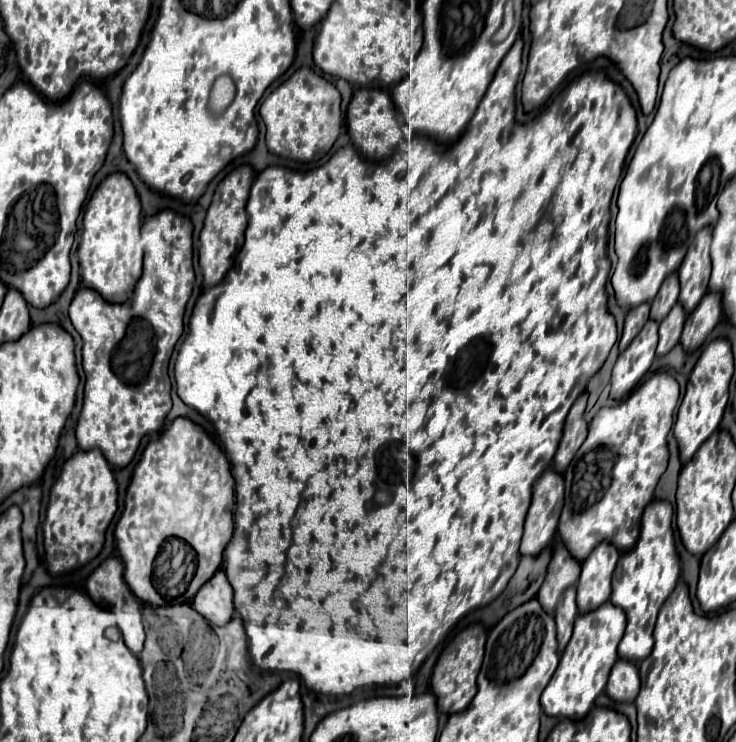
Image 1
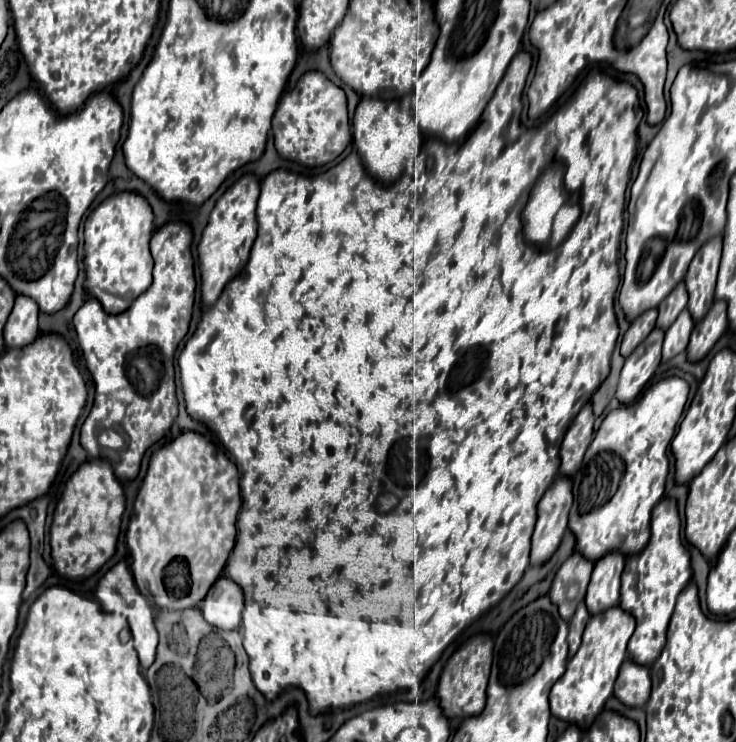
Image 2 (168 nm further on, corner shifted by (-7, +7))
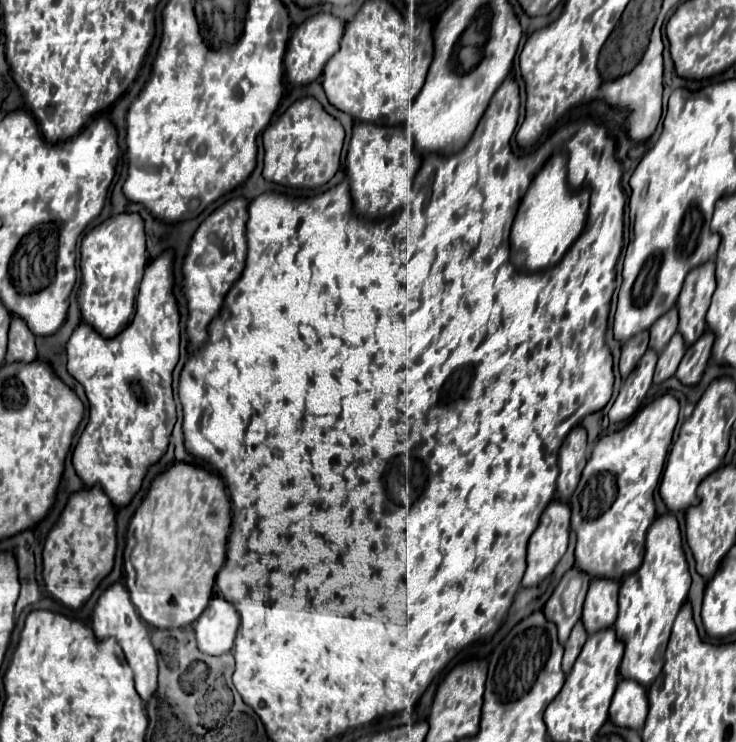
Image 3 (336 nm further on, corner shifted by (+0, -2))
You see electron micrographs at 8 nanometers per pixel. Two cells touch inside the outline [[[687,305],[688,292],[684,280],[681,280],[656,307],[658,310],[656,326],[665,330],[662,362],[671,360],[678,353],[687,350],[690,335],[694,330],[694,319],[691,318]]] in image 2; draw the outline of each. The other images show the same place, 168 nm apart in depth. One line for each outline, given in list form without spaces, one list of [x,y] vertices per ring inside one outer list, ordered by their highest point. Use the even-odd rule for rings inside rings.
[[[681,280],[680,283],[671,290],[671,293],[659,303],[659,306],[656,307],[658,310],[656,326],[663,330],[670,329],[671,324],[674,324],[679,313],[682,313],[687,305],[688,292],[684,280]]]
[[[683,309],[679,313],[670,329],[665,330],[665,338],[662,345],[662,362],[671,360],[678,353],[686,352],[690,335],[694,330],[694,319],[689,311]]]

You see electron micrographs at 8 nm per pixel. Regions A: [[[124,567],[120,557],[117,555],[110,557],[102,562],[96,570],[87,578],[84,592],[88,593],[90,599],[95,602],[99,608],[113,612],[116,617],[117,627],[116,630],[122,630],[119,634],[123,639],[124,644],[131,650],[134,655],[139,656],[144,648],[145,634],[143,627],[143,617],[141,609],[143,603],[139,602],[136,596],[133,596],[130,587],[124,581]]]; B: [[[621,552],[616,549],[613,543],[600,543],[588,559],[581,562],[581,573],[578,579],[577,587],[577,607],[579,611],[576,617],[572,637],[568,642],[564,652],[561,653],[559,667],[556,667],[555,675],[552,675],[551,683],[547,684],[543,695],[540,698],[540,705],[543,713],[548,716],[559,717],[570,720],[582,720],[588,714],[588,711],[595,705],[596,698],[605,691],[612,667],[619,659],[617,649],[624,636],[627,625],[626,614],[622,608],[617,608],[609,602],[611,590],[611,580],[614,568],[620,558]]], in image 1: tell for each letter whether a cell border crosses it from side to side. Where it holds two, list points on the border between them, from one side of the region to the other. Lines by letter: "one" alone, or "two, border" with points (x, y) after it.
A: one
B: two, border (608, 601), (605, 601), (595, 609), (579, 615)

